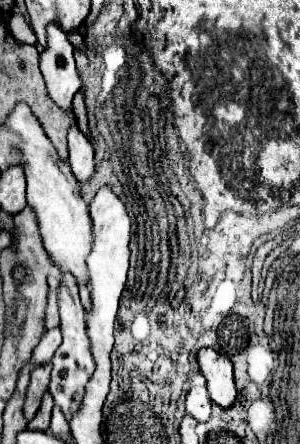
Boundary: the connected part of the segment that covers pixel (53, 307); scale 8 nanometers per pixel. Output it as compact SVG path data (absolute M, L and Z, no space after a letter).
M50 290L48 294L48 308L46 308L46 328L54 328L60 324L58 318L58 298L54 294L54 290Z

